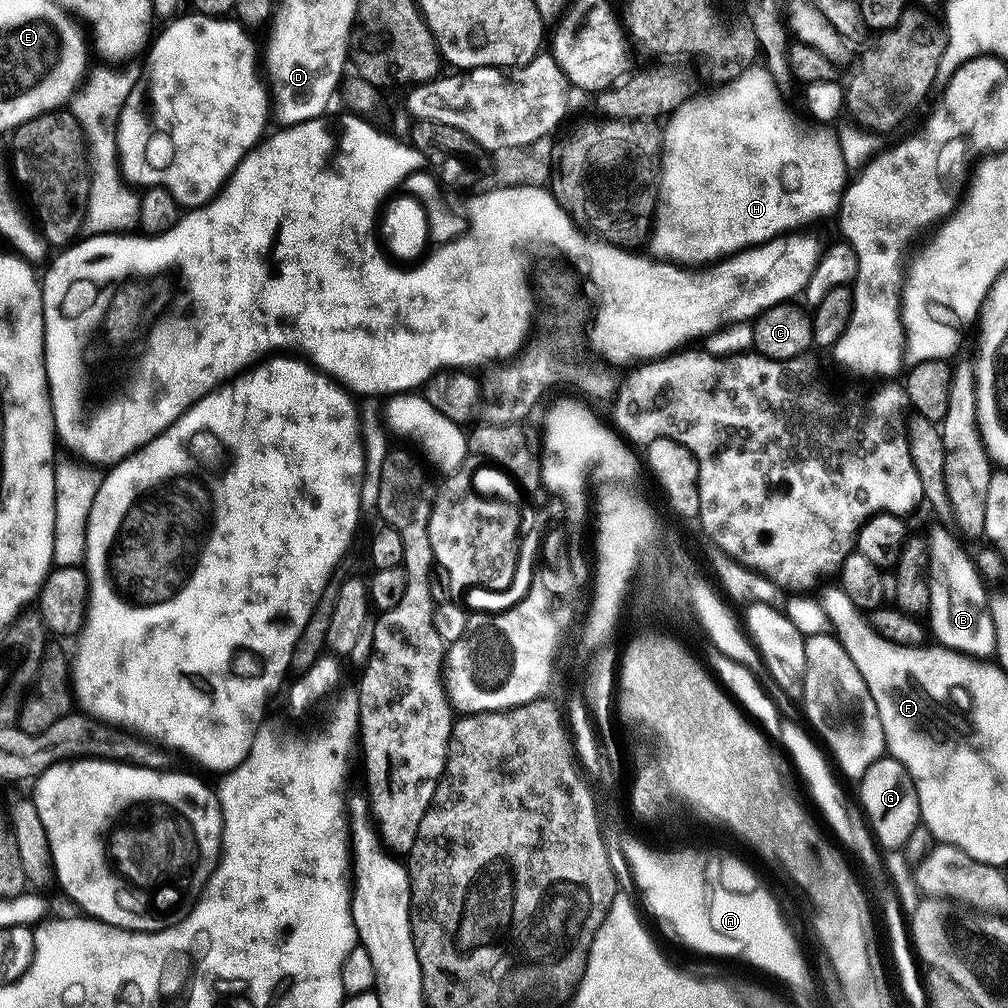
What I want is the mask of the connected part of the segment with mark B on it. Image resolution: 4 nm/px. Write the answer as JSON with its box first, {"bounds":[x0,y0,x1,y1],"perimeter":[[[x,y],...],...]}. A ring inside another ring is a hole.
{"bounds":[926,527,996,658],"perimeter":[[[951,527],[932,528],[926,535],[928,549],[928,589],[930,590],[930,606],[926,620],[932,623],[930,632],[936,635],[935,643],[942,648],[953,648],[955,652],[964,652],[967,656],[977,658],[992,658],[996,656],[996,631],[994,618],[990,607],[990,592],[984,589],[982,573],[977,563],[968,558],[968,552],[963,548],[961,537]]]}

